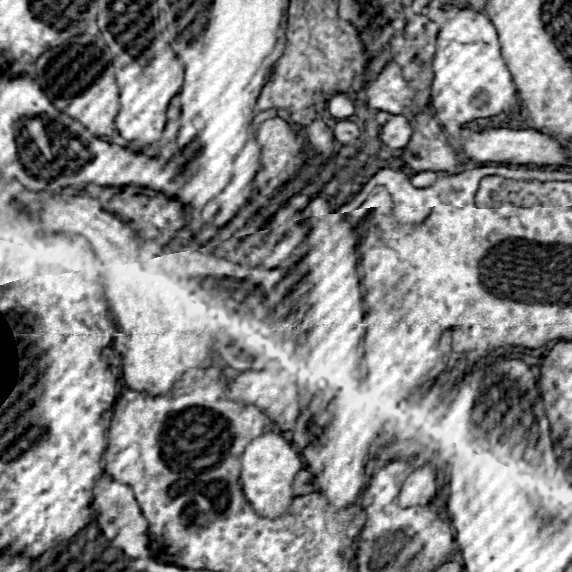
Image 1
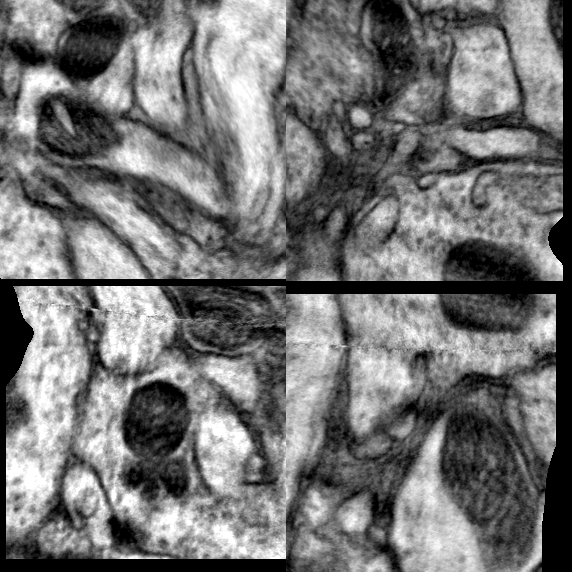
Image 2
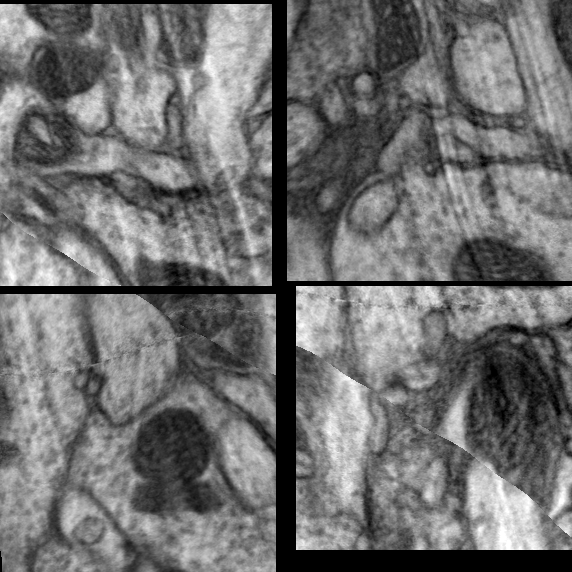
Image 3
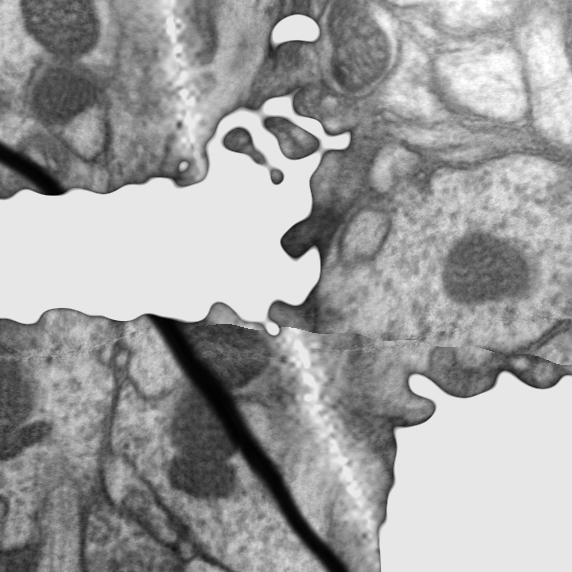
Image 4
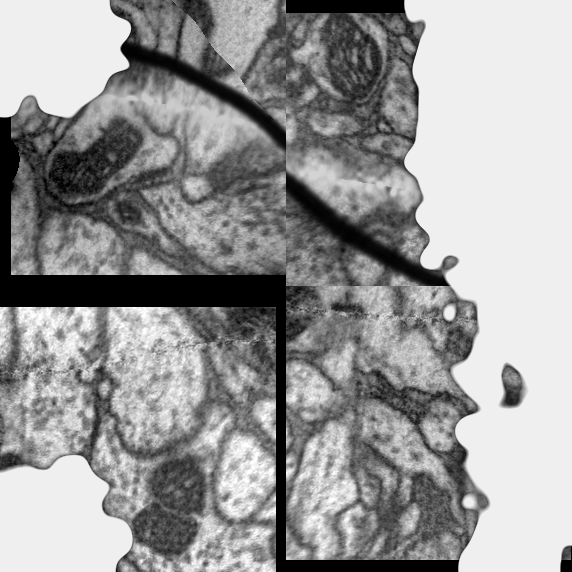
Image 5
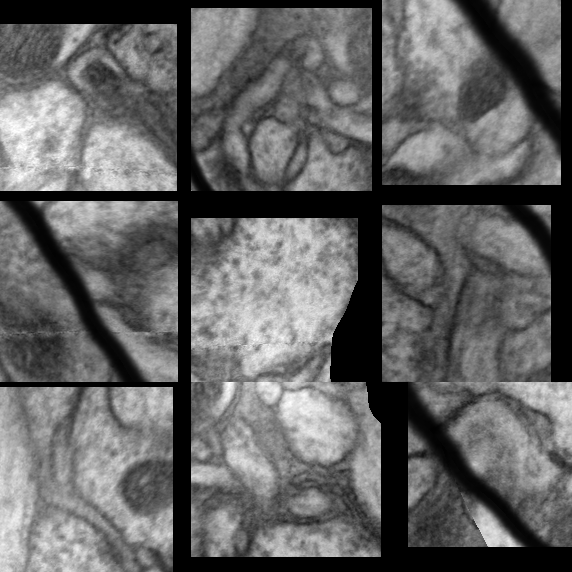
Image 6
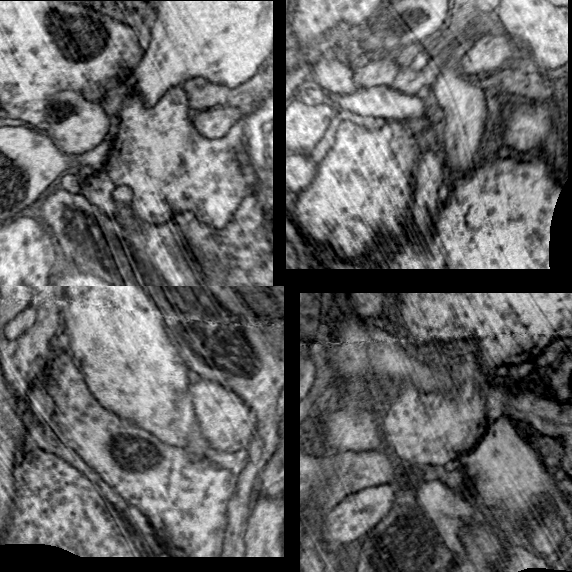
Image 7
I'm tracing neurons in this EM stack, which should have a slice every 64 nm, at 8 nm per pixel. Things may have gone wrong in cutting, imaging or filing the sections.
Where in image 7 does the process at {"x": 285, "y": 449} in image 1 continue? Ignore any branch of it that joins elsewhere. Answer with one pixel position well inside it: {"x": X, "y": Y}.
{"x": 227, "y": 423}

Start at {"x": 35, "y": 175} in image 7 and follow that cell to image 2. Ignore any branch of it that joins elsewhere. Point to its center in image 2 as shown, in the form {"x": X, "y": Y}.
{"x": 37, "y": 140}

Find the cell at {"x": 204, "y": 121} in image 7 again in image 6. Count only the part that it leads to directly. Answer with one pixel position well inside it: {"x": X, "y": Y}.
{"x": 199, "y": 137}

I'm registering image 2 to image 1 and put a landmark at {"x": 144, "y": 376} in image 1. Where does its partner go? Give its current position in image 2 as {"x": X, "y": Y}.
{"x": 116, "y": 353}

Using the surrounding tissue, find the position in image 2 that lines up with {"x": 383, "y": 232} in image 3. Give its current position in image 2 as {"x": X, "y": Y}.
{"x": 383, "y": 251}

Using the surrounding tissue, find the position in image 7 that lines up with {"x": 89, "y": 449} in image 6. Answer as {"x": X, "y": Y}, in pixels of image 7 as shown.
{"x": 68, "y": 410}

